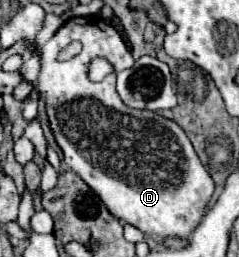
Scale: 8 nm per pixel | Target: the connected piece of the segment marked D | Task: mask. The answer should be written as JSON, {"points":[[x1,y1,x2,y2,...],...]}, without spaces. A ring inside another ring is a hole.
{"points":[[72,17,52,35,48,45,44,45,38,53,38,57,42,63,36,83,38,99,44,99,46,103,50,129,70,169,76,171,90,189,96,191,108,211,122,223,138,227,148,237,190,237,204,217,206,205,214,191,214,181,208,175,206,167,200,163,190,139,174,121,152,111,138,111,126,107,118,97,116,73,134,65,134,57,126,47,122,35,112,25,104,23,102,17],[72,41,82,43,80,55,60,63,56,59,58,53],[94,57,106,57,114,65,116,73,108,75,100,83,92,83,86,71,90,59]]}

